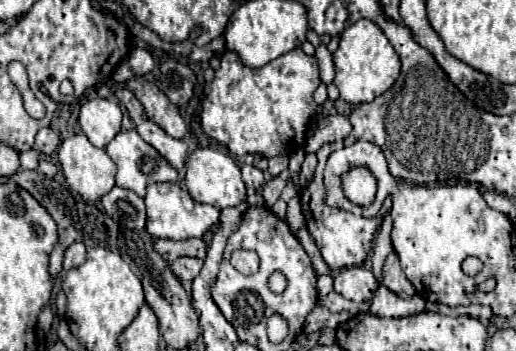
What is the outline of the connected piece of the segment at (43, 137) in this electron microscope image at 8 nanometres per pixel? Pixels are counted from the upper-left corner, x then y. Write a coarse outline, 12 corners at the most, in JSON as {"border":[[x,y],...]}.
{"border":[[52,128],[36,134],[36,148],[50,156],[60,146],[60,136]]}

